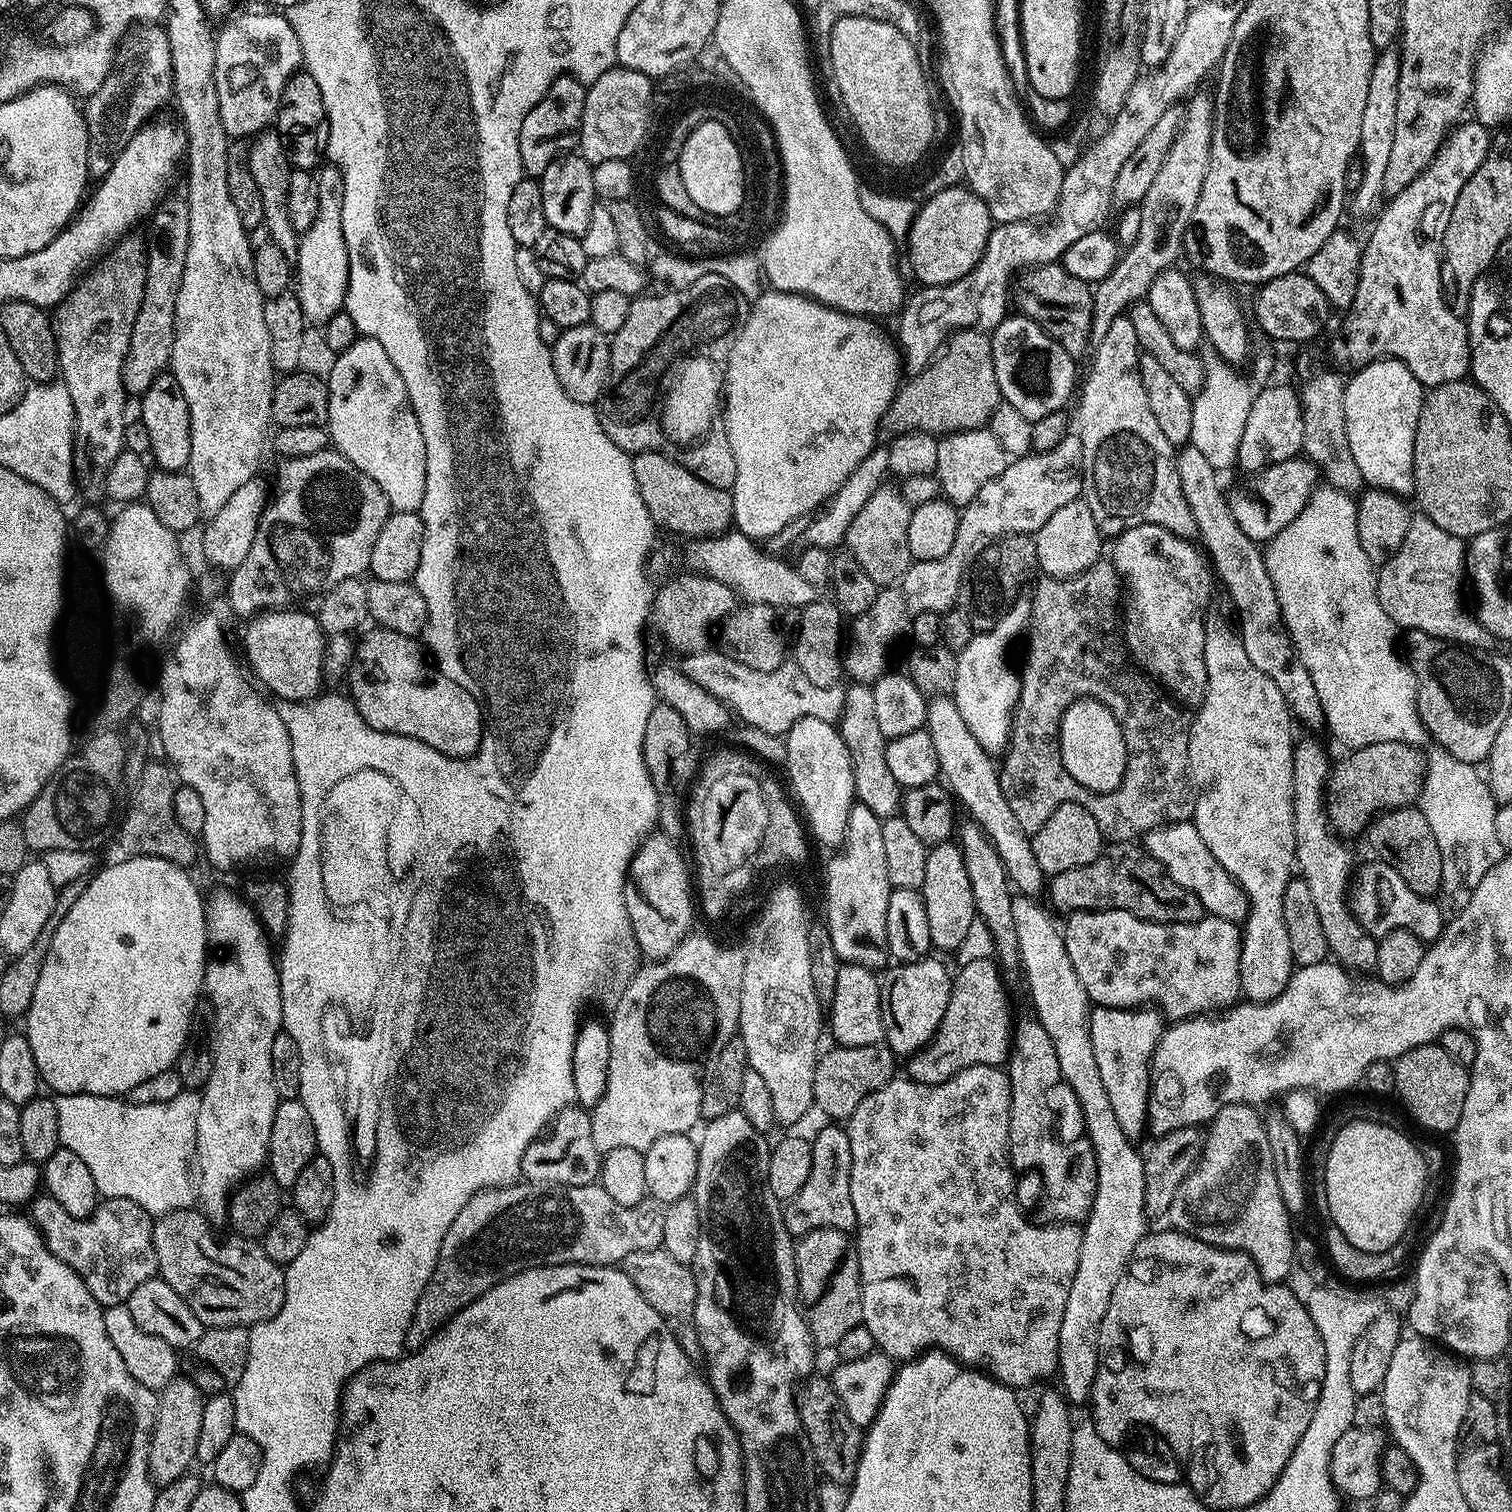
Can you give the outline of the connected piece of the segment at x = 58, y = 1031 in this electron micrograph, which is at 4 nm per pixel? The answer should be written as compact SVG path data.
M149 856L120 858L117 864L102 868L85 883L81 897L57 927L50 948L45 954L33 1000L26 1013L26 1021L28 1020L26 1035L30 1042L30 1050L34 1050L34 1062L40 1071L41 1081L47 1087L49 1084L53 1088L51 1089L53 1093L62 1096L94 1094L120 1098L130 1090L134 1090L134 1086L146 1082L146 1078L154 1078L154 1074L162 1074L162 1070L173 1067L176 1059L180 1057L184 1043L188 1040L189 1032L192 1031L192 1015L196 1009L196 1001L201 999L204 987L204 965L209 953L206 900L203 895L200 897L195 882L188 877L189 873L179 868L177 864Z

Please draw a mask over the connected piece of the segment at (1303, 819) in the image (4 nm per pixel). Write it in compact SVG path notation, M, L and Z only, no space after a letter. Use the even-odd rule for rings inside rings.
M1308 736L1305 740L1295 741L1292 753L1294 754L1292 805L1296 839L1294 864L1306 886L1310 886L1310 895L1314 898L1318 919L1322 921L1322 931L1326 933L1329 953L1343 967L1353 973L1364 974L1367 968L1368 971L1375 969L1377 937L1370 935L1352 913L1350 903L1350 881L1354 876L1352 852L1344 845L1347 843L1334 831L1326 807L1326 789L1330 779L1328 752L1314 737Z

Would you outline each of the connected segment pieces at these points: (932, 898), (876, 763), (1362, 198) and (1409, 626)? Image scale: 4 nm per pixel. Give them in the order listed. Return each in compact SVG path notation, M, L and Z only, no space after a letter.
M945 842L929 847L928 857L926 858L926 876L922 878L922 886L918 891L924 900L926 922L930 924L930 938L932 939L933 949L939 950L941 948L948 954L955 953L962 942L962 938L966 938L970 926L977 923L978 920L976 907L974 906L974 896L970 894L970 880L966 874L964 856L955 843Z
M853 683L845 689L843 712L838 721L840 737L846 742L850 754L856 796L859 803L867 806L881 820L897 815L902 799L902 789L890 774L885 760L887 739L875 721L874 696L869 685Z
M1384 50L1379 53L1370 70L1370 90L1366 90L1366 106L1362 110L1362 134L1358 149L1358 164L1360 160L1360 181L1356 184L1356 193L1350 196L1350 216L1356 220L1375 217L1382 207L1384 187L1382 178L1386 175L1387 160L1390 159L1390 149L1394 143L1394 113L1398 106L1398 70L1400 69L1400 54L1396 50Z
M1433 521L1432 528L1430 532L1414 532L1409 527L1402 546L1392 555L1396 559L1396 616L1392 621L1406 632L1422 630L1452 644L1491 649L1492 635L1469 611L1464 611L1461 590L1466 580L1467 545Z

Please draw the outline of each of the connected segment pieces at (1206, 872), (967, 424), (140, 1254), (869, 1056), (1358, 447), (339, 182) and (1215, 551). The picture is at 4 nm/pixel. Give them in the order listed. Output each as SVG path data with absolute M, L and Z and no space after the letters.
M1191 822L1169 824L1162 828L1155 828L1152 832L1146 832L1144 836L1148 839L1148 847L1159 857L1165 874L1178 885L1192 891L1207 915L1233 922L1242 922L1248 916L1246 894L1234 882L1234 878L1230 878L1230 874L1222 870L1214 854L1206 850L1206 842L1202 842L1195 824Z
M962 328L948 337L942 351L926 370L911 377L896 393L891 406L880 419L879 435L895 438L907 432L929 432L930 435L939 438L948 435L949 432L983 428L991 421L994 410L1001 402L998 378L994 374L991 335L979 328Z
M47 1194L31 1201L30 1219L39 1228L50 1254L70 1266L86 1282L86 1290L104 1308L127 1304L142 1282L157 1275L154 1254L154 1218L130 1198L105 1199L86 1218L74 1218Z
M884 1042L849 1048L832 1046L832 1049L826 1052L816 1062L812 1098L815 1107L817 1109L820 1107L828 1118L836 1122L847 1121L848 1117L854 1114L854 1110L858 1110L858 1102L862 1102L862 1098L886 1086L897 1075L897 1057Z
M1376 360L1357 367L1353 372L1356 373L1352 377L1349 375L1344 385L1344 409L1346 438L1350 438L1354 463L1358 470L1362 470L1362 478L1368 488L1381 488L1396 496L1411 497L1414 493L1414 434L1426 389L1401 360Z
M328 164L319 171L317 180L319 182L319 212L309 230L301 235L297 245L294 262L294 292L299 298L305 321L311 325L314 323L322 326L343 309L348 289L349 260L341 224L344 179L335 165Z
M1184 446L1176 453L1178 475L1181 479L1182 493L1186 503L1193 512L1193 520L1199 539L1204 539L1203 549L1214 565L1215 575L1224 583L1226 591L1232 595L1236 603L1238 631L1242 638L1242 647L1250 658L1250 663L1257 670L1262 670L1278 690L1282 690L1282 698L1286 698L1288 711L1297 721L1308 723L1310 727L1321 727L1323 712L1320 708L1318 690L1314 690L1314 678L1310 678L1310 670L1302 666L1296 656L1296 648L1288 637L1288 627L1280 613L1280 604L1276 600L1274 582L1270 582L1270 574L1266 570L1261 545L1251 540L1240 529L1239 519L1228 509L1228 500L1220 489L1218 470L1210 466L1206 454L1197 448Z

